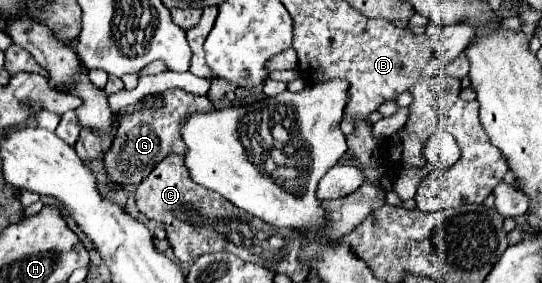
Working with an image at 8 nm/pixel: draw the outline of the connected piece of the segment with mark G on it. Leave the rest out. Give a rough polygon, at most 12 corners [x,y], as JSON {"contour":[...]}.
{"contour":[[166,90],[166,106],[124,116],[104,152],[108,180],[138,186],[168,154],[178,124],[212,102]]}

